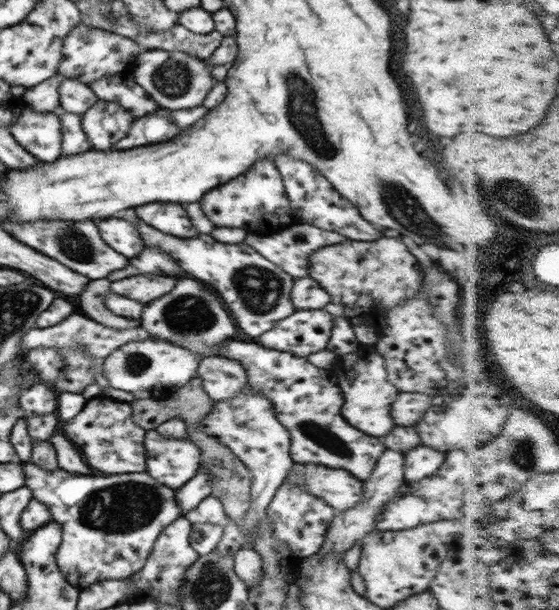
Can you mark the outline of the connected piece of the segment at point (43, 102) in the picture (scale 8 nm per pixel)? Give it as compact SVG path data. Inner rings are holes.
M57 73L52 78L39 83L39 85L27 88L21 97L22 103L39 113L55 111L55 107L60 105L58 89L65 78L67 78L66 75Z

